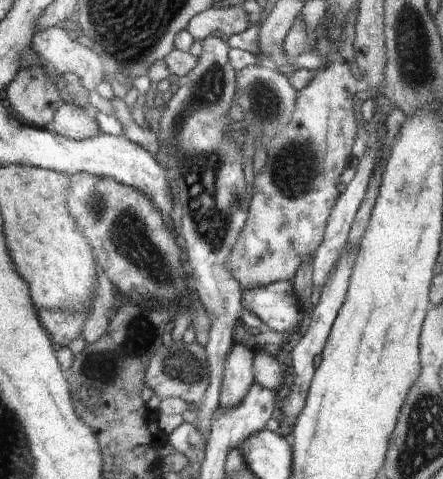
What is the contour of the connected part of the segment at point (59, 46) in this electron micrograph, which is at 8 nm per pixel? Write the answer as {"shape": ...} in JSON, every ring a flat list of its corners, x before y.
{"shape":[[61,27,37,29,33,49,42,62,55,68,57,74,71,72,79,76,81,86,95,97,95,90,105,74,95,51,81,45,74,35]]}

